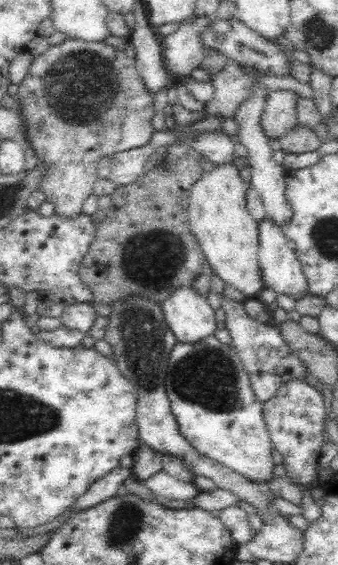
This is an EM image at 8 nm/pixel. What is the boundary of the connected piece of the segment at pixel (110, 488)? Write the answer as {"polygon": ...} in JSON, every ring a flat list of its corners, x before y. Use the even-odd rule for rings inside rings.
{"polygon":[[116,467,111,470,110,473,103,475,100,479,97,479,95,483,91,484,87,493,80,495,80,498,72,505,72,509,81,511,87,509,113,495,119,495,122,493,121,488,123,482,127,478,134,478,134,470,130,468]]}

